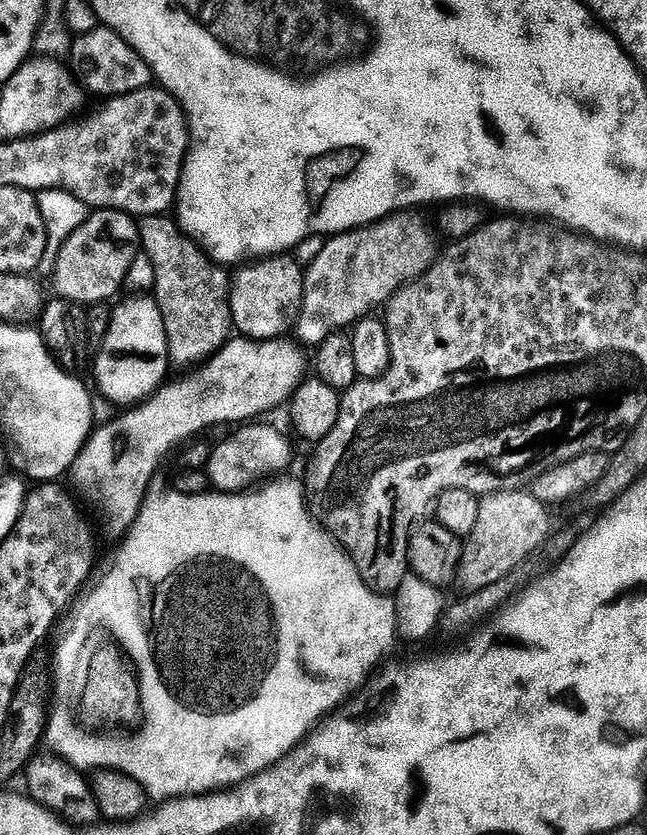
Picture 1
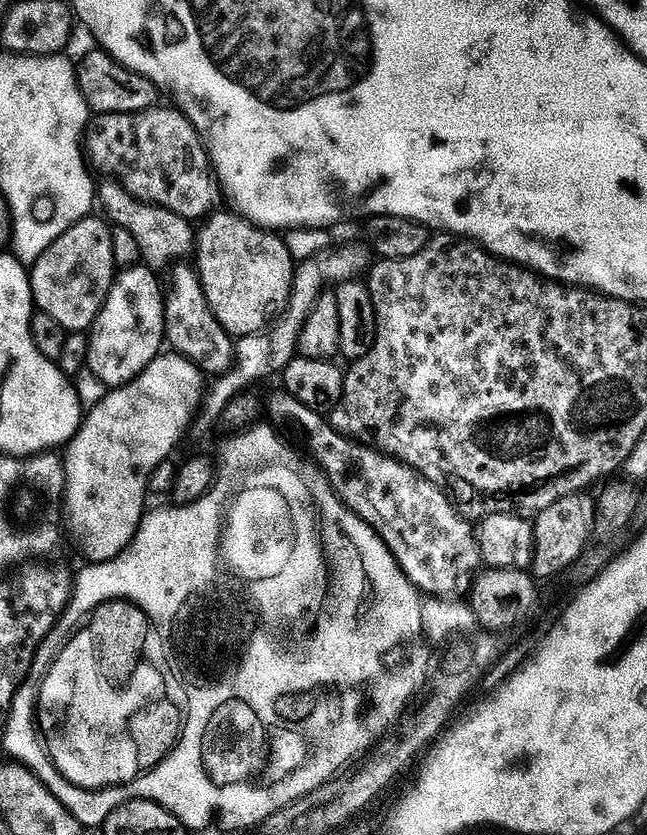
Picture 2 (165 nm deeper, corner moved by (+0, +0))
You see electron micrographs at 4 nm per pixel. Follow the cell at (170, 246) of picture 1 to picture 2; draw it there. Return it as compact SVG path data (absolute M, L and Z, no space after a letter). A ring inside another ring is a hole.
M115 182L105 183L105 188L101 187L98 192L98 200L108 213L107 219L111 221L116 228L125 228L130 230L130 234L134 234L134 238L140 247L140 259L147 267L153 270L161 270L160 268L168 268L175 260L184 260L193 255L194 249L198 243L197 233L194 231L193 225L182 219L178 214L174 214L169 208L158 208L154 204L141 204L135 200L124 188Z

